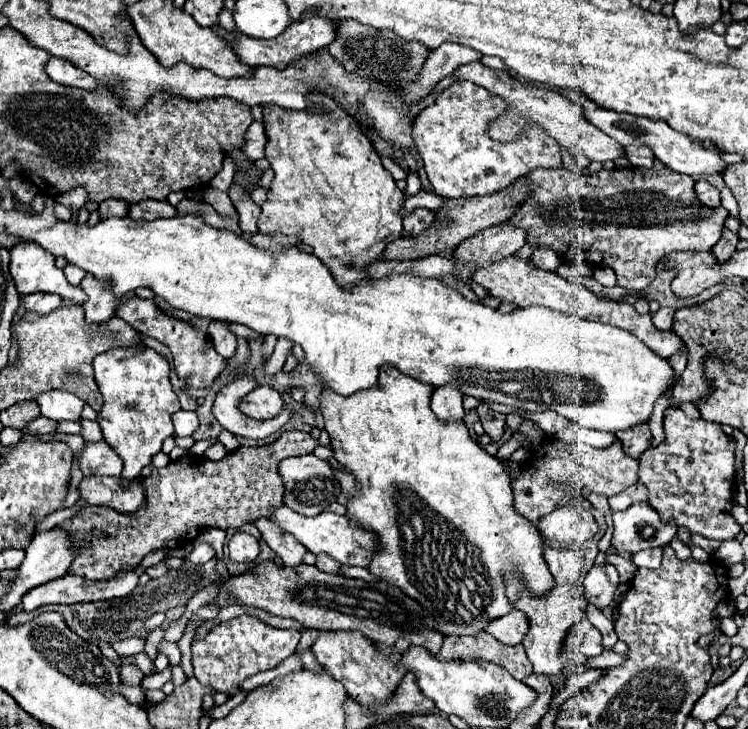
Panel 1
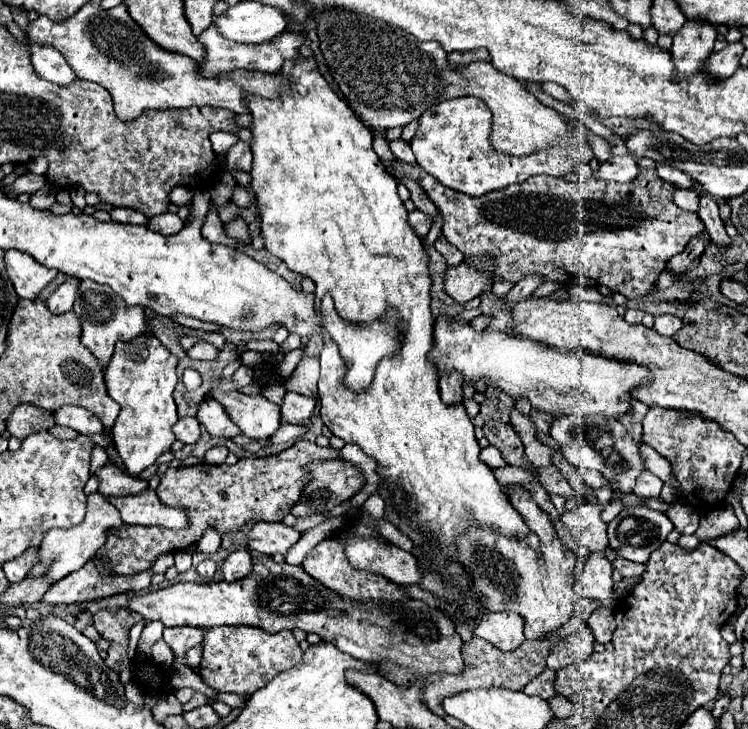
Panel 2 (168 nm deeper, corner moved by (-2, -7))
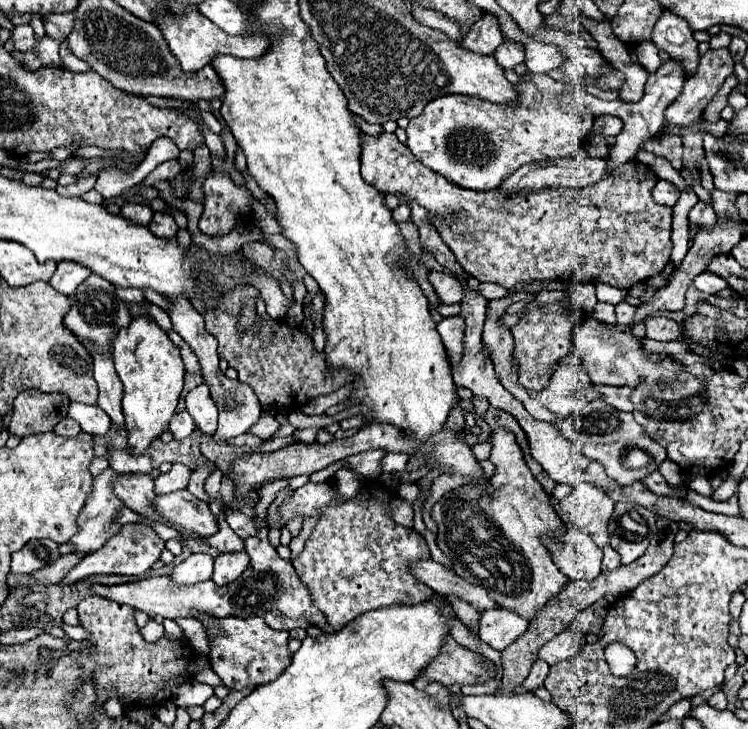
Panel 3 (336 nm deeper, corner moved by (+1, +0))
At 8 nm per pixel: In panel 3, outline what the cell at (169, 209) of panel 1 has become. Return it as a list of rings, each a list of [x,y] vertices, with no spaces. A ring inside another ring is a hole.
[[[158,211],[158,213],[154,213],[148,229],[150,229],[152,233],[156,233],[158,237],[170,239],[170,237],[176,237],[178,225],[176,225],[176,221],[174,221],[174,217],[172,217],[170,213],[160,213],[160,211]]]

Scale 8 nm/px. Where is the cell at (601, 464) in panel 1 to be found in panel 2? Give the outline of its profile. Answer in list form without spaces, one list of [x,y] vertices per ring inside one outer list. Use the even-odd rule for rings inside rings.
[[[645,470],[637,478],[637,492],[635,494],[643,496],[643,498],[647,498],[647,496],[659,496],[661,486],[663,486],[663,482],[657,476],[653,476],[649,470]]]

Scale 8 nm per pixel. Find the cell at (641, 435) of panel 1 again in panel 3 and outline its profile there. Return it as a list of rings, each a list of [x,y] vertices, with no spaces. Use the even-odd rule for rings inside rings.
[[[598,387],[600,391],[602,391],[602,395],[604,395],[604,401],[608,403],[608,405],[612,405],[612,407],[616,407],[618,411],[634,411],[634,403],[630,401],[630,393],[632,393],[632,389],[628,389],[628,387]]]

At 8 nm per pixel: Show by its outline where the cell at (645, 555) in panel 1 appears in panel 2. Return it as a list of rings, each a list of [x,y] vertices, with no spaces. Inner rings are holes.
[[[615,558],[613,560],[613,568],[623,576],[623,578],[629,578],[629,576],[641,576],[641,572],[645,570],[645,564],[635,564],[635,562],[629,562],[625,558]]]

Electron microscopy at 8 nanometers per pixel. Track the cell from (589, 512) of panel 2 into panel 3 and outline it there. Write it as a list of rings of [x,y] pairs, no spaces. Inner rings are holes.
[[[580,483],[566,499],[560,501],[560,505],[572,523],[590,531],[590,537],[598,547],[610,543],[606,527],[614,513],[614,501],[602,489],[590,483]]]

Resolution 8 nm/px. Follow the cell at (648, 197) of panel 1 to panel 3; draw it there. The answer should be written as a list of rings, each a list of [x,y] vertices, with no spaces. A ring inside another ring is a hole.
[[[382,133],[378,137],[364,135],[362,139],[362,177],[382,193],[408,195],[432,213],[432,223],[444,243],[452,249],[466,273],[478,281],[488,281],[512,289],[522,281],[536,279],[572,279],[572,281],[602,281],[618,289],[630,289],[638,281],[646,281],[664,271],[670,261],[672,247],[672,207],[660,205],[652,197],[658,181],[656,173],[640,161],[628,161],[600,183],[584,189],[548,187],[540,191],[520,191],[502,197],[500,189],[472,191],[458,187],[442,175],[420,165],[410,149],[398,143],[396,135]]]

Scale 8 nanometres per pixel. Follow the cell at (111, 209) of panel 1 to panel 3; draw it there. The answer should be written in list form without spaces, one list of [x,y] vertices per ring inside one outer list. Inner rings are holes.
[[[124,203],[120,215],[128,217],[130,221],[134,221],[138,225],[148,225],[150,219],[152,219],[150,207],[148,205],[140,205],[140,203]]]

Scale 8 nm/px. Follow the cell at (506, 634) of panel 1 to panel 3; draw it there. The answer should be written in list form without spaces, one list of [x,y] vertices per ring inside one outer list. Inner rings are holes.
[[[488,609],[480,617],[480,639],[490,647],[502,651],[512,641],[516,641],[528,629],[528,621],[516,611],[508,609]]]

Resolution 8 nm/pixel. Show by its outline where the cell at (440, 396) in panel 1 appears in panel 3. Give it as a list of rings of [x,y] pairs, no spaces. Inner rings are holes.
[[[460,315],[446,317],[438,323],[438,333],[448,353],[448,363],[458,365],[464,353],[464,319]]]

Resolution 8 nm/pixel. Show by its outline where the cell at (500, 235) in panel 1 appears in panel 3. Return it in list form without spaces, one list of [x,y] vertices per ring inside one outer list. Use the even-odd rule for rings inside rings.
[[[430,271],[430,283],[436,289],[442,303],[460,303],[462,297],[464,297],[462,283],[448,273]]]

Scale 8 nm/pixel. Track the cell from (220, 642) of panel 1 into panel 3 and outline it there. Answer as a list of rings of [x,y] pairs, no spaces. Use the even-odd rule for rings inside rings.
[[[260,617],[220,619],[220,633],[210,639],[210,667],[228,689],[244,689],[274,681],[292,661],[288,631],[268,627]]]

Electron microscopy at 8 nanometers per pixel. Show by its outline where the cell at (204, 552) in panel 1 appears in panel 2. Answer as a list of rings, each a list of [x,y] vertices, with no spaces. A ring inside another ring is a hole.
[[[205,558],[205,560],[201,560],[199,564],[197,564],[197,568],[195,568],[197,572],[199,572],[199,576],[207,582],[207,580],[211,580],[213,576],[215,576],[215,570],[217,570],[217,564],[211,560],[211,558]]]

